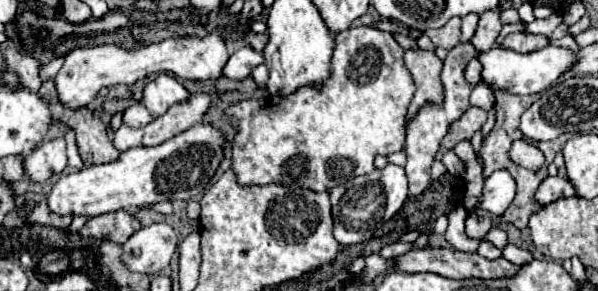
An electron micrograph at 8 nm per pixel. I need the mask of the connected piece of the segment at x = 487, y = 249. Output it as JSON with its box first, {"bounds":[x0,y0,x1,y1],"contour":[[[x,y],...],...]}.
{"bounds":[478,240,502,260],"contour":[[[482,240],[480,248],[478,248],[478,254],[484,256],[484,258],[488,258],[488,260],[496,260],[496,258],[502,256],[502,252],[500,252],[494,244],[490,244],[490,242],[486,242],[486,240]]]}

